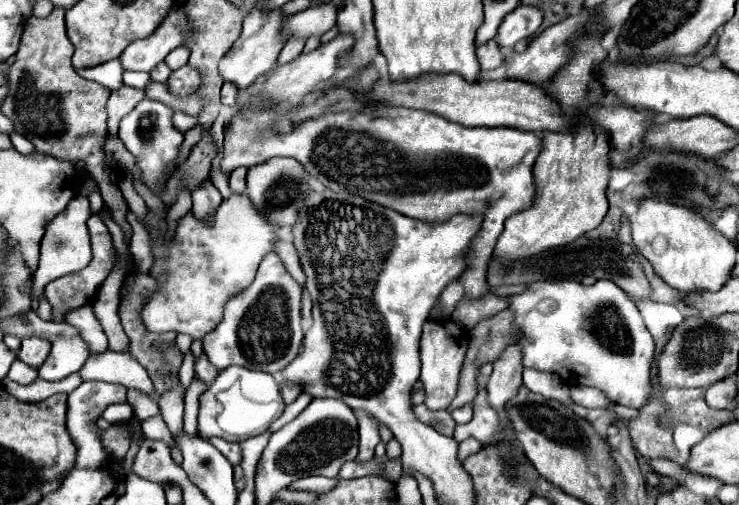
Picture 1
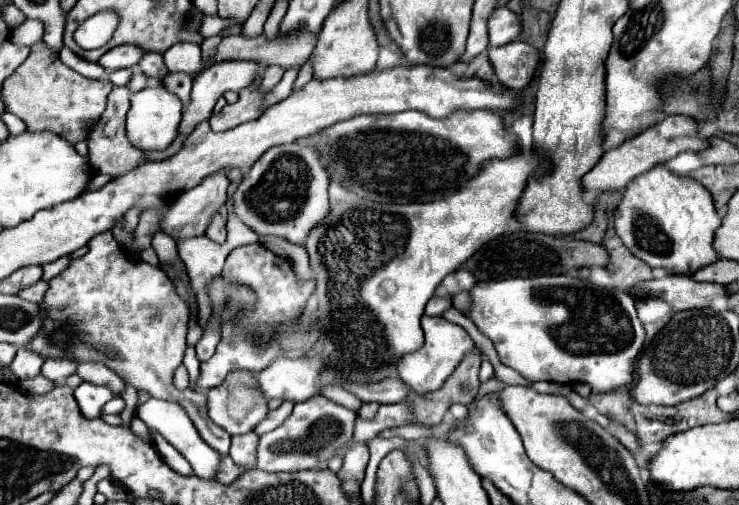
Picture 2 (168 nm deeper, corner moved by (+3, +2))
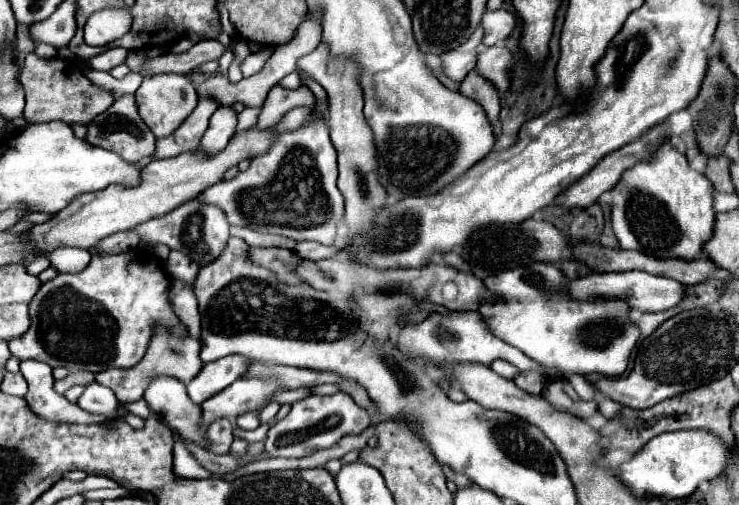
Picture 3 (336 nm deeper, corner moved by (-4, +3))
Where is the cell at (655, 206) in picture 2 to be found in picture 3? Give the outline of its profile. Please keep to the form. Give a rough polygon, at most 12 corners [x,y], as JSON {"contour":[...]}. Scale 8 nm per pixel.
{"contour":[[670,142],[612,194],[624,250],[694,260],[712,182]]}

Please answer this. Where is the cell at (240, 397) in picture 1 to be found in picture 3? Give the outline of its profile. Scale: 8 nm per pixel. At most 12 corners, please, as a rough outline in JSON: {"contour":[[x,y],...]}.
{"contour":[[256,410],[244,412],[236,418],[242,430],[254,430],[260,424]]}

